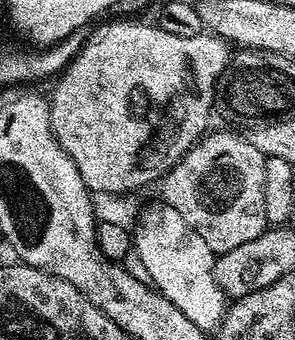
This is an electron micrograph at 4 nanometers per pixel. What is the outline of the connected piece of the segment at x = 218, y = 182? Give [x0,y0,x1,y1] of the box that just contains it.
[162,131,269,254]

